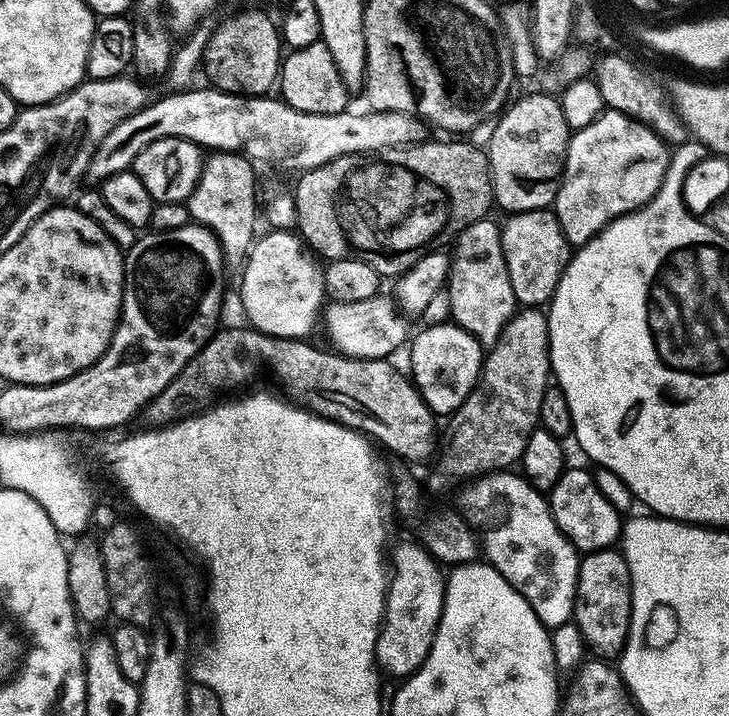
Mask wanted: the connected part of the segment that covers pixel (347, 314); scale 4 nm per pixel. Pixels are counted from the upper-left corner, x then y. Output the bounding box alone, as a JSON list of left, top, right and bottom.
[326,294,410,360]

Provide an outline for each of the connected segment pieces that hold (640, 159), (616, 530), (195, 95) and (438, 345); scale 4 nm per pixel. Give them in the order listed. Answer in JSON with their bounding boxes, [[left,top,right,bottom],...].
[[554,110,670,245],[550,467,622,553],[87,86,421,182],[411,322,486,417]]

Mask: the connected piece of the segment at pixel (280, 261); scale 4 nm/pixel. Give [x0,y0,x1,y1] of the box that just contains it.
[240,229,326,339]

